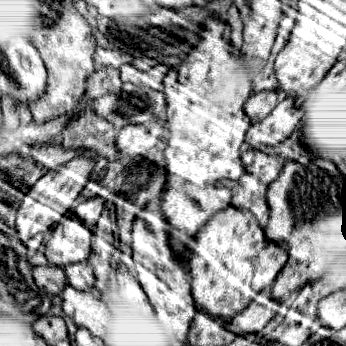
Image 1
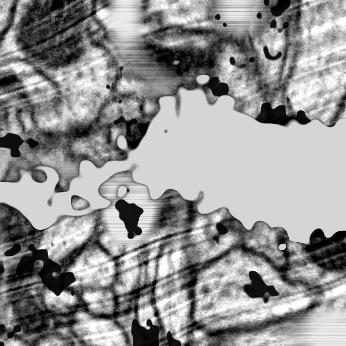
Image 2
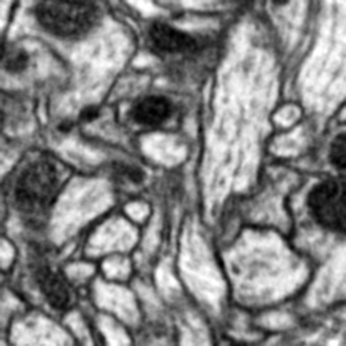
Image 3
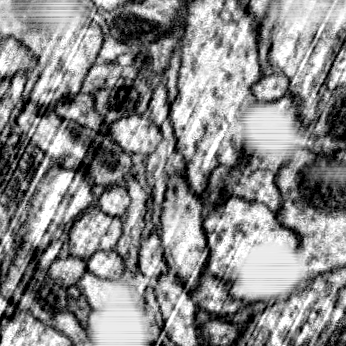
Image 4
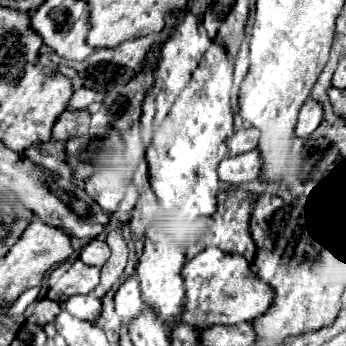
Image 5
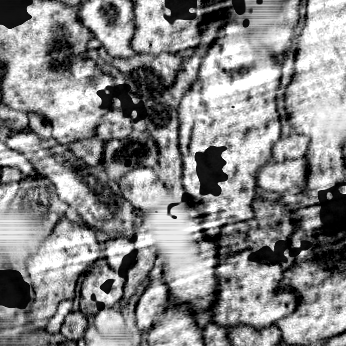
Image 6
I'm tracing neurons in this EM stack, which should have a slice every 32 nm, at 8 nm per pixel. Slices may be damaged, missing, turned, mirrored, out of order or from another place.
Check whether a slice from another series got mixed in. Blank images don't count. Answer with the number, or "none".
none

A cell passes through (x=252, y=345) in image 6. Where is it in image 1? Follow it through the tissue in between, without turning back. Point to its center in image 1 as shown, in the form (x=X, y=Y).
(x=261, y=312)

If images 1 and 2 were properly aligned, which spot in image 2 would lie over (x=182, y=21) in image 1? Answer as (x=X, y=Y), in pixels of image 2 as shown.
(x=204, y=47)

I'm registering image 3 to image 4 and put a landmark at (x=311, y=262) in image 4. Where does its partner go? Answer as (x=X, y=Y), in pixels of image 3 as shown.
(x=321, y=295)

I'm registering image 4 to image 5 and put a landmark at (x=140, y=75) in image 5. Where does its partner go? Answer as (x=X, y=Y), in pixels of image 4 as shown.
(x=164, y=31)

